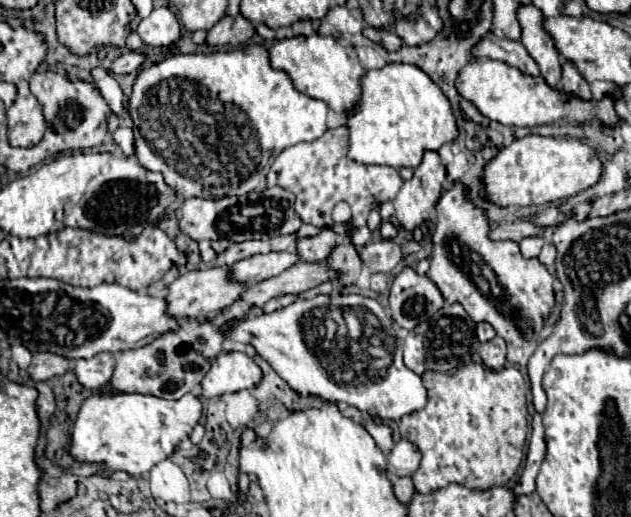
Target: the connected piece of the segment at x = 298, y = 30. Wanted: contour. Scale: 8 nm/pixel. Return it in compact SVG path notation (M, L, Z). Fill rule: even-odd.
M315 20L315 22L297 22L297 24L293 24L291 28L293 28L293 32L295 32L295 34L311 36L313 32L317 32L317 26L319 26L319 22Z

